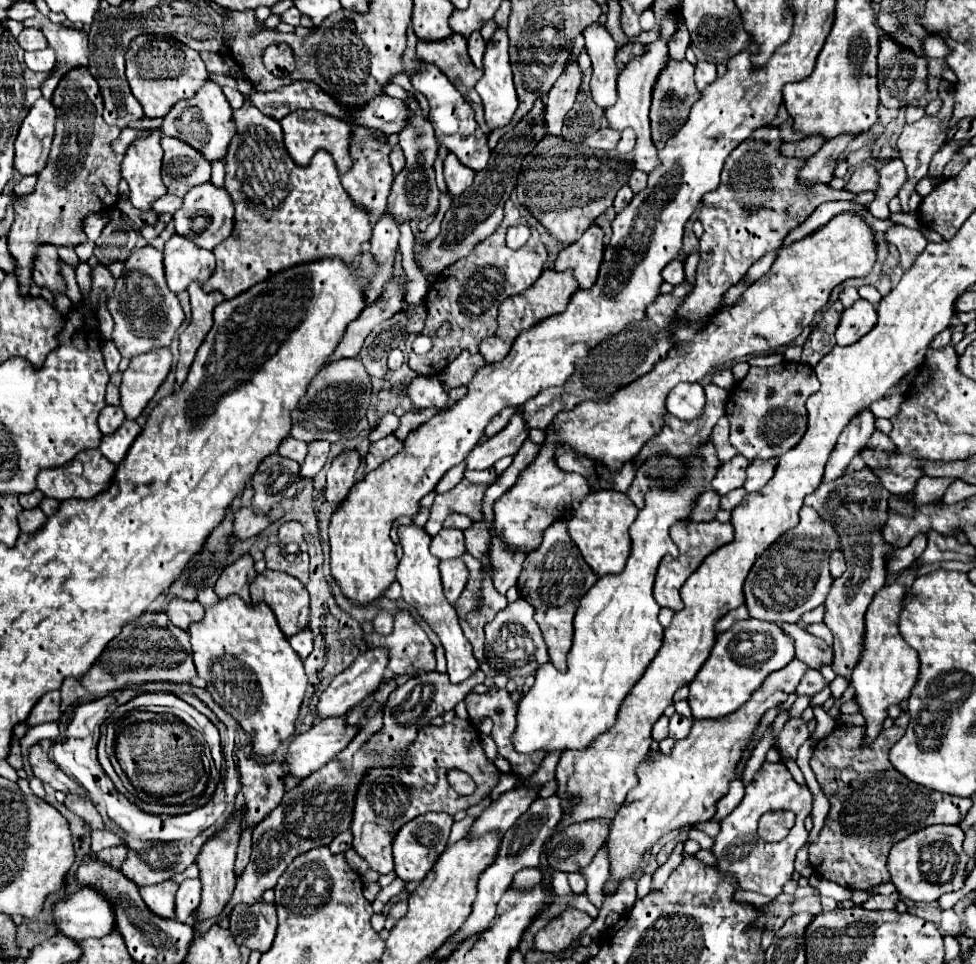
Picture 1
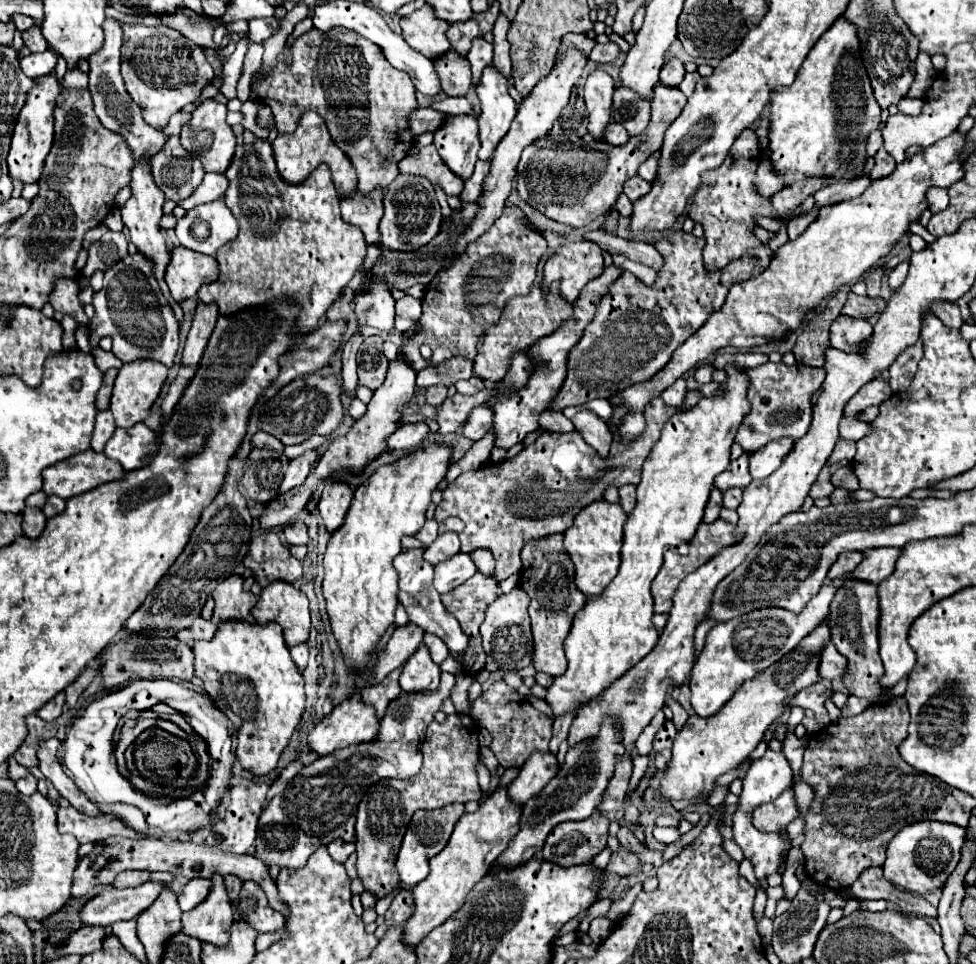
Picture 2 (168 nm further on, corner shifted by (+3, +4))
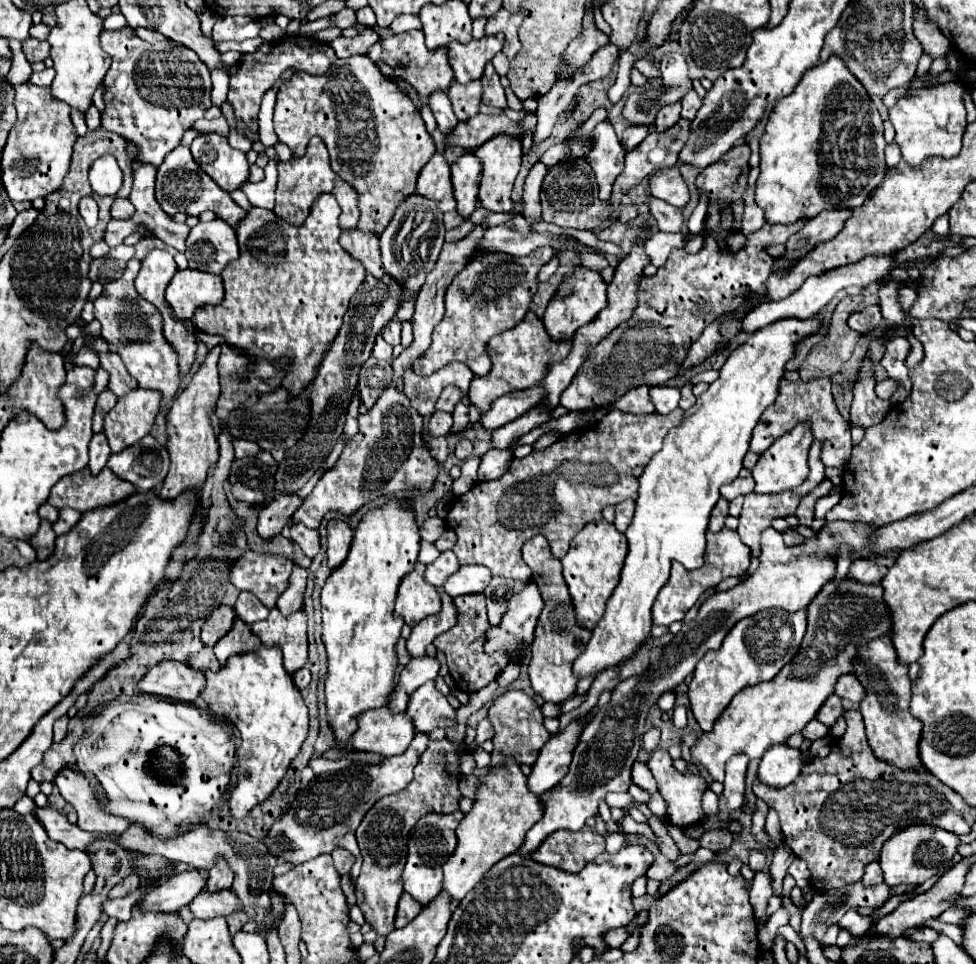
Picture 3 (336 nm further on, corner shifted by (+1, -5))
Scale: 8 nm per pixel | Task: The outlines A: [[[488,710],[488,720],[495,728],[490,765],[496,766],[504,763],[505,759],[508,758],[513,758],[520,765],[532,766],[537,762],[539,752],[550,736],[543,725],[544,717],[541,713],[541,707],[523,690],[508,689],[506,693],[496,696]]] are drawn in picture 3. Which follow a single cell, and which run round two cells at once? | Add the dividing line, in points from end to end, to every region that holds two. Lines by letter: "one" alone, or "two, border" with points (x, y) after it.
A: one

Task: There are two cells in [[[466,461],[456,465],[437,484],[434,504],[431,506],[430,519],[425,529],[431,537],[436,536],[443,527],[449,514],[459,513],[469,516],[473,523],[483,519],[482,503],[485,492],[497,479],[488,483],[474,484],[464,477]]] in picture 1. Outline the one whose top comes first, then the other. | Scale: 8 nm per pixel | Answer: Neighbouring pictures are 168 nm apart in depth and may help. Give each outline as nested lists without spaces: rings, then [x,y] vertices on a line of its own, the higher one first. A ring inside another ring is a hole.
[[[462,461],[461,465],[456,465],[446,475],[442,478],[441,482],[437,484],[435,492],[437,494],[442,494],[447,490],[451,490],[455,484],[462,481],[464,477],[465,470],[467,470],[466,461]]]
[[[465,477],[442,494],[437,494],[431,506],[430,519],[425,524],[425,529],[431,537],[436,536],[443,527],[443,522],[449,514],[459,513],[469,516],[473,523],[483,519],[482,503],[485,492],[497,479],[488,483],[474,484]]]

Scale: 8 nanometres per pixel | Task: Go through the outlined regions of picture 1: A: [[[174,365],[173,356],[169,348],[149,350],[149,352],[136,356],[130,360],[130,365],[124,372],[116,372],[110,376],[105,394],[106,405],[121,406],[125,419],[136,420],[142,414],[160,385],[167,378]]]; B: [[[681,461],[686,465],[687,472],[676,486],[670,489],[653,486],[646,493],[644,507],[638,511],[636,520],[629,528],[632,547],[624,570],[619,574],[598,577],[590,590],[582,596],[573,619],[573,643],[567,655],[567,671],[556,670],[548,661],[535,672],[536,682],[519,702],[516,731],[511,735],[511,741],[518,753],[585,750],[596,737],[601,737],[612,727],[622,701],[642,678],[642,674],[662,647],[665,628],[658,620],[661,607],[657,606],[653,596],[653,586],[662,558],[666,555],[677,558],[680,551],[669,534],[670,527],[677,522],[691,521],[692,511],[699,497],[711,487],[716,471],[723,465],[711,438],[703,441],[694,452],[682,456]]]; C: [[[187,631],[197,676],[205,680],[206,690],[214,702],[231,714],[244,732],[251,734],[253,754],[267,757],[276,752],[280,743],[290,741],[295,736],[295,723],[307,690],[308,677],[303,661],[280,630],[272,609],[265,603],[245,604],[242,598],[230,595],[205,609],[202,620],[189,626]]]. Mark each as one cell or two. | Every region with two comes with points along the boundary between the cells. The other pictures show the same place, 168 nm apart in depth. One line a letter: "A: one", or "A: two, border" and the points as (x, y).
A: two, border (123, 373), (120, 376), (119, 383), (120, 405)
B: one
C: one

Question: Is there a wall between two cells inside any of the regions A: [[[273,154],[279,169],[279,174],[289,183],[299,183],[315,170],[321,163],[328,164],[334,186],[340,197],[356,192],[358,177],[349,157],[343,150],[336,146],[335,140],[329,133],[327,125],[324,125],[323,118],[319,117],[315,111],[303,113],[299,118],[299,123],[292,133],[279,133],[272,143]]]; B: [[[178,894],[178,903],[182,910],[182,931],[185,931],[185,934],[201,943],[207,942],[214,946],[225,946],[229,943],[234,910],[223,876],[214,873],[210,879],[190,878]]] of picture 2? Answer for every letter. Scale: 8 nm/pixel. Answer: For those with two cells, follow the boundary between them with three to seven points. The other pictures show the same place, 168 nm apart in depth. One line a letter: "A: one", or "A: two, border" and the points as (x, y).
A: one
B: two, border (210, 879), (206, 896), (192, 909), (182, 911)

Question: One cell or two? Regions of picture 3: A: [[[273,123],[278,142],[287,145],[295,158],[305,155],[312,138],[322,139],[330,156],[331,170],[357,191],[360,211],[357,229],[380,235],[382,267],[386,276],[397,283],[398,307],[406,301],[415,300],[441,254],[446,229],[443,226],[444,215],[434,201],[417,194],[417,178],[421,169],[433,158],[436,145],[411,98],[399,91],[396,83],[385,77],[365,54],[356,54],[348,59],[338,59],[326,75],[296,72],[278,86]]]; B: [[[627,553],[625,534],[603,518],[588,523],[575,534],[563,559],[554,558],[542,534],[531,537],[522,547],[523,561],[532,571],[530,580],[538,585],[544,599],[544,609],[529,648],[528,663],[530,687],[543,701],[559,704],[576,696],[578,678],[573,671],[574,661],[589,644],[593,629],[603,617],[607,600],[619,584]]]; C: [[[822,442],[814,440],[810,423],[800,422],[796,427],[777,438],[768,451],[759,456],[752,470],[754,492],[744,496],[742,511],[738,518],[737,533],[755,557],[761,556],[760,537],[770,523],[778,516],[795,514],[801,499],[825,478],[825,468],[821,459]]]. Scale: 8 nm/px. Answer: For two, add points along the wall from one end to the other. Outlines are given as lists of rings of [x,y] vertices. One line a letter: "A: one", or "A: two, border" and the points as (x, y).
A: two, border (416, 194), (410, 194), (397, 206), (388, 225), (379, 234)
B: two, border (560, 559), (561, 573), (572, 603), (575, 621), (579, 626), (591, 632)
C: two, border (814, 440), (807, 457), (809, 471), (806, 479), (797, 486), (779, 493), (754, 492)

